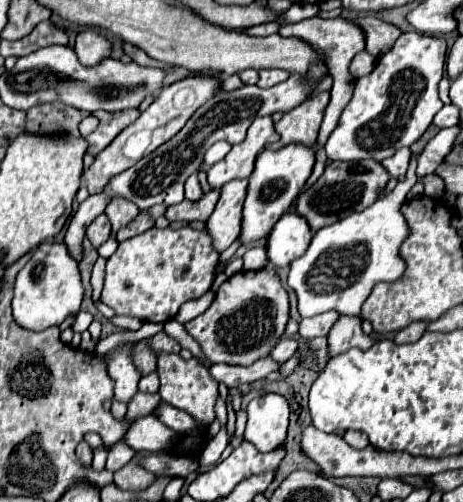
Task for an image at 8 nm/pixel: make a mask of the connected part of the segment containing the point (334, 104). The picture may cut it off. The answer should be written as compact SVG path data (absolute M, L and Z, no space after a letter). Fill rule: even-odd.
M313 16L313 18L307 18L307 20L301 20L301 22L295 22L295 24L285 24L279 28L279 34L281 36L295 36L295 38L301 38L305 42L309 42L311 46L317 46L323 54L327 54L327 68L331 70L331 76L333 76L333 88L331 88L331 100L329 100L329 106L325 110L325 118L323 118L323 124L321 124L321 132L319 132L319 138L317 138L317 144L319 146L325 146L331 130L337 126L339 122L339 116L343 112L343 108L347 106L347 102L351 100L351 94L353 94L353 76L349 74L349 62L353 60L355 54L363 52L365 50L365 38L363 38L363 30L361 26L357 26L355 22L351 20L345 20L345 18L331 18L331 20L325 20L325 18L319 18L319 16Z

